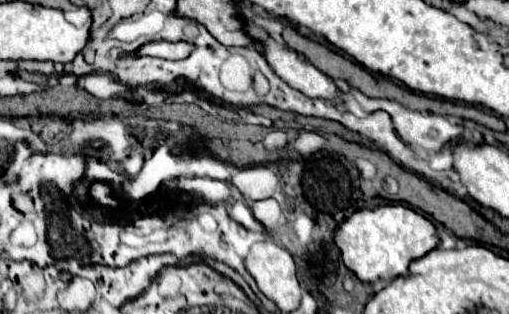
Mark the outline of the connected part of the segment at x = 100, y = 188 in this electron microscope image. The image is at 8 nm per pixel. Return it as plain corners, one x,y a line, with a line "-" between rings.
93,183
91,185
91,197
93,197
93,201
97,201
101,205
107,205
107,207
117,207
119,205
119,201
113,199
111,187
107,183

